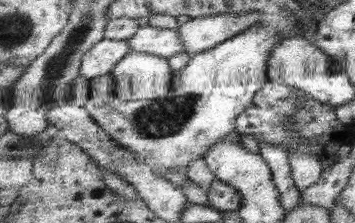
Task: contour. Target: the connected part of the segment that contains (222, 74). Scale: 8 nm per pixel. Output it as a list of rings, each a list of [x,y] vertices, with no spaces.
[[[279,16],[271,20],[251,26],[251,28],[235,35],[233,38],[218,44],[211,50],[192,57],[191,62],[184,70],[173,70],[171,80],[171,92],[163,98],[135,99],[127,101],[116,95],[116,80],[113,75],[98,76],[90,79],[89,100],[84,107],[89,114],[99,123],[115,144],[130,150],[140,162],[144,162],[152,168],[152,171],[163,177],[167,170],[187,172],[198,157],[205,157],[209,149],[218,142],[221,142],[231,134],[237,133],[236,120],[242,116],[252,104],[257,93],[269,82],[269,55],[272,48],[285,37],[301,35],[298,28],[298,16]]]

